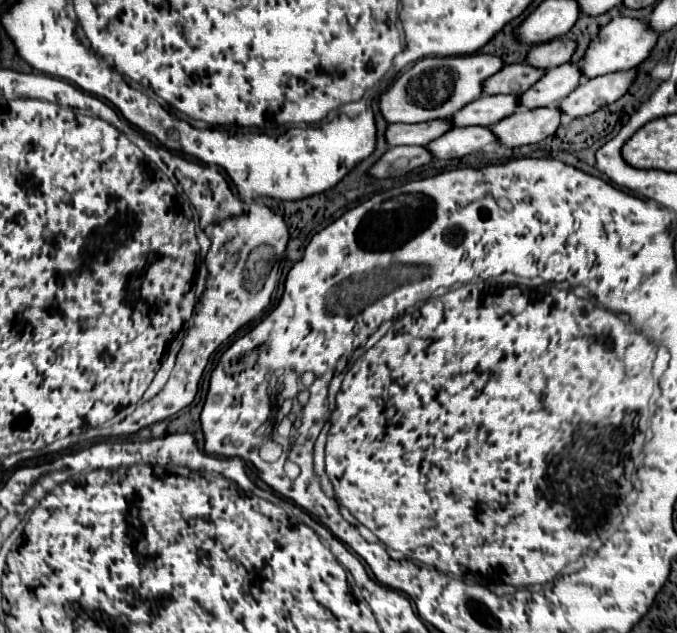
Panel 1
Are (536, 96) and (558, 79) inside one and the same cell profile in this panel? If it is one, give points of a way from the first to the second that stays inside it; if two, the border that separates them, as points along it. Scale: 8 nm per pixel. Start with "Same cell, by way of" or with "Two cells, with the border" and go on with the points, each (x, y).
Same cell, by way of (537, 97)

